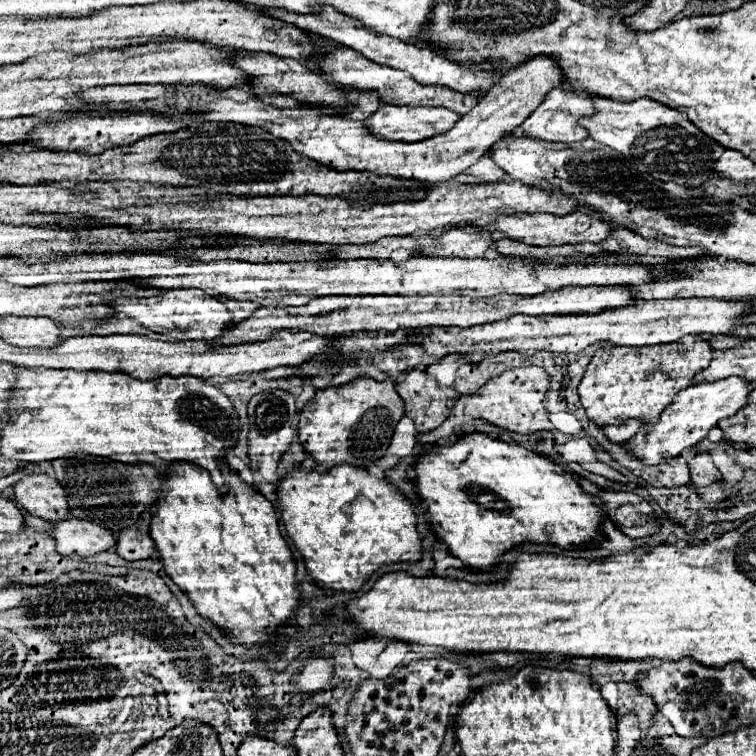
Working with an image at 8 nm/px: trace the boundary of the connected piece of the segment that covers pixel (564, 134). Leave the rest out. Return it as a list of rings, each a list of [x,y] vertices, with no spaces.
[[[556,87],[552,93],[546,95],[546,99],[536,107],[536,111],[526,117],[526,121],[520,125],[520,131],[532,139],[542,139],[542,141],[554,141],[554,143],[564,143],[570,145],[574,141],[582,141],[588,137],[588,131],[578,125],[578,117],[592,113],[592,103],[588,97],[582,93],[576,93],[572,89]]]

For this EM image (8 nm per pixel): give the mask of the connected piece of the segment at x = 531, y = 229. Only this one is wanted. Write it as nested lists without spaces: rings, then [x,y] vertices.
[[[534,213],[534,215],[500,215],[496,217],[494,223],[486,225],[488,231],[500,231],[510,239],[528,243],[528,245],[562,245],[562,243],[570,243],[570,245],[578,245],[578,243],[602,243],[612,235],[612,225],[606,221],[600,221],[598,217],[590,215],[590,213],[568,213],[568,215],[548,215],[548,213]]]

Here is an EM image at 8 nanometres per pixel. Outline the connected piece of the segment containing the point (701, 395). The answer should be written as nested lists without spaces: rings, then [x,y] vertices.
[[[726,377],[714,383],[696,383],[690,385],[688,389],[680,391],[674,397],[674,403],[664,409],[660,421],[654,427],[642,427],[638,431],[636,437],[632,437],[626,447],[644,463],[648,465],[658,465],[658,463],[666,463],[668,457],[676,457],[680,455],[684,449],[694,447],[696,443],[700,443],[708,431],[724,417],[734,415],[740,407],[744,407],[748,403],[748,397],[752,393],[752,383],[748,383],[742,377]]]

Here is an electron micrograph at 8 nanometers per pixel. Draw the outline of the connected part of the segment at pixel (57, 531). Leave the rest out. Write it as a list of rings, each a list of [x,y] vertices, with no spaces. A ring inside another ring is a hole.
[[[66,517],[64,521],[58,521],[54,525],[52,539],[56,541],[56,551],[60,555],[80,559],[88,559],[100,551],[114,547],[116,543],[114,535],[102,525],[76,517]]]

